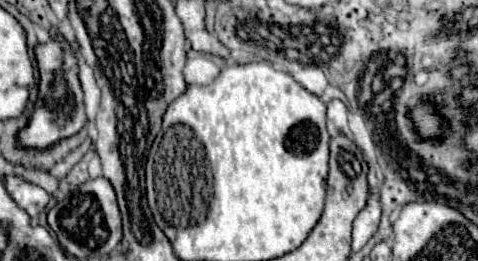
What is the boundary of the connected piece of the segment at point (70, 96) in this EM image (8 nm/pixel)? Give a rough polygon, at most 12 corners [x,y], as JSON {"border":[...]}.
{"border":[[63,37],[37,45],[39,97],[23,147],[47,149],[87,123]]}

